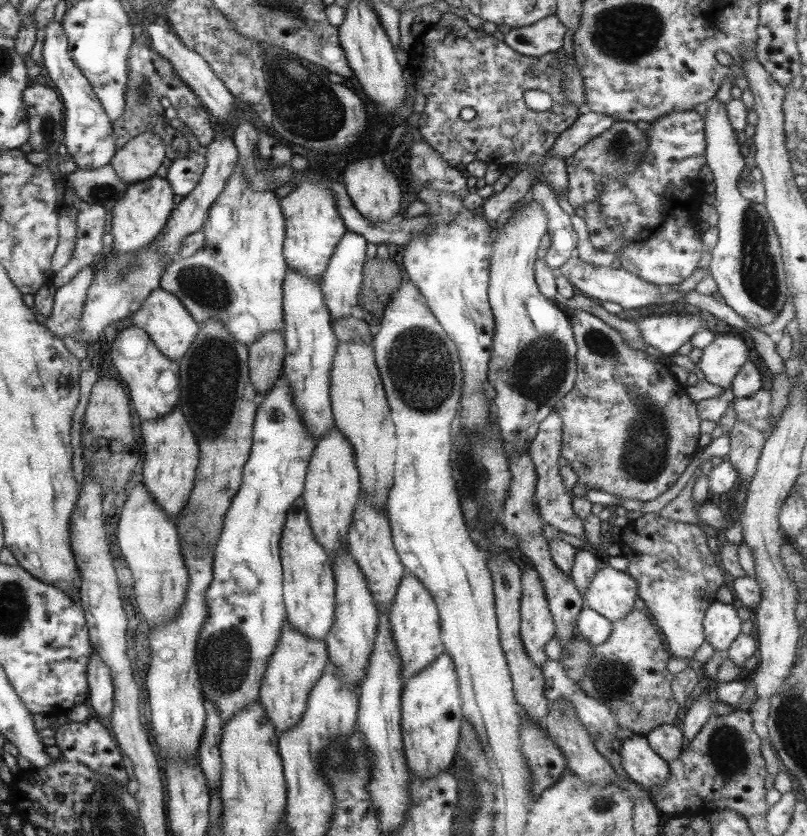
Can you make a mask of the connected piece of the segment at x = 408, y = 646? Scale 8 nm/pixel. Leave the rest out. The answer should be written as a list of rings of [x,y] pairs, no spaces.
[[[405,572],[398,584],[392,605],[387,611],[391,640],[396,655],[400,657],[400,677],[405,681],[444,652],[437,609],[421,582],[411,573]]]

